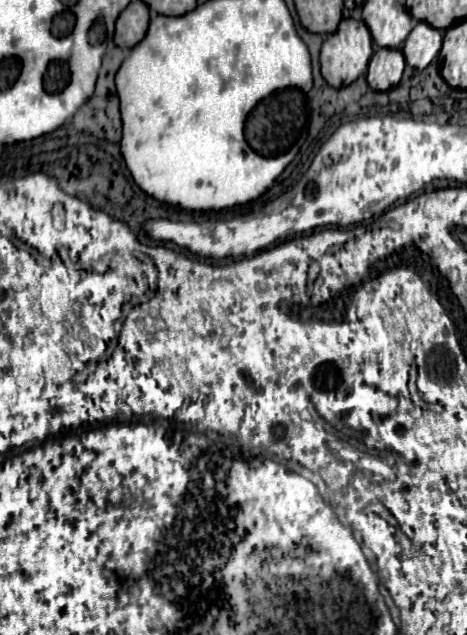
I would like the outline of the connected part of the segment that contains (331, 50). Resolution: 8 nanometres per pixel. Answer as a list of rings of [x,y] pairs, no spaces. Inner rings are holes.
[[[352,17],[342,19],[338,29],[332,35],[328,35],[328,39],[322,45],[322,51],[320,51],[322,77],[328,81],[328,85],[332,85],[336,89],[346,87],[366,71],[372,53],[374,53],[372,37],[370,37],[370,31],[368,31],[366,23],[360,21],[360,19],[352,19]]]

